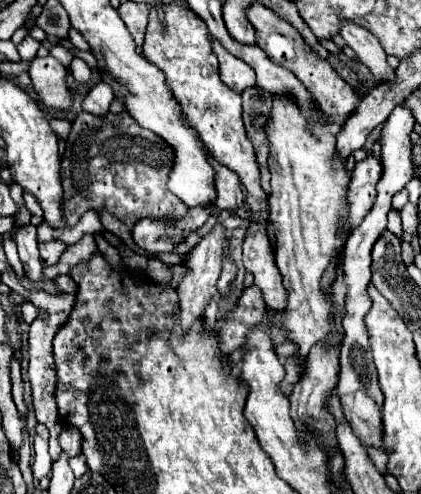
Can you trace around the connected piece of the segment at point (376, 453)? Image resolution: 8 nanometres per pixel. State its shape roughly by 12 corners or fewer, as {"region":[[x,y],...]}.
{"region":[[368,447],[367,453],[382,475],[387,472],[387,454]]}

